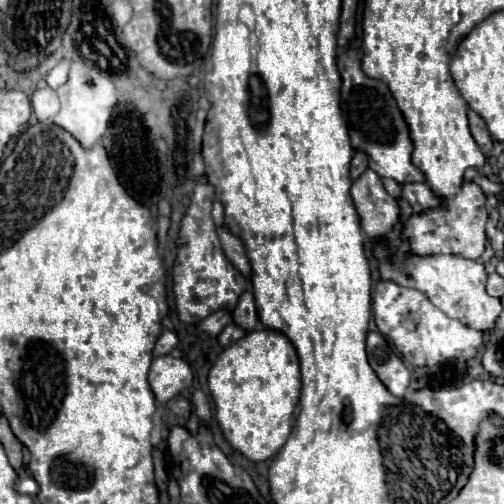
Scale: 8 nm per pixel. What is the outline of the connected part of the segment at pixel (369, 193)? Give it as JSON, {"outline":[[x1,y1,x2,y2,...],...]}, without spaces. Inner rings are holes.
{"outline":[[365,170,353,182,351,196,361,218,361,228,369,238,381,238,397,222,397,200,385,192,381,178,373,170]]}

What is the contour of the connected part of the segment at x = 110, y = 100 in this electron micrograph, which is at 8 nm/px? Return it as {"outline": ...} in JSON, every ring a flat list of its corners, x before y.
{"outline":[[75,66,69,74,69,80,57,88,57,94,61,100,61,110,53,118,53,124,69,132,83,148,91,148,93,144,97,144,107,132,113,108,119,102,115,84,101,72,95,72,87,66]]}

